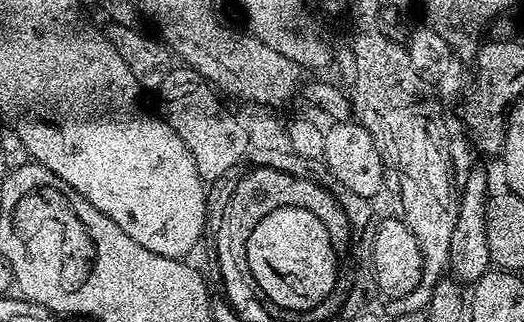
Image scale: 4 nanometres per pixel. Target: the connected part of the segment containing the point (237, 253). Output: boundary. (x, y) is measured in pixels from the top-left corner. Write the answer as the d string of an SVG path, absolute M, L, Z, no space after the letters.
M252 167L243 178L240 179L236 189L227 203L224 204L222 213L222 225L218 228L218 233L214 237L216 243L216 255L220 258L220 267L228 271L231 267L246 264L246 241L250 233L254 233L254 225L266 213L274 213L274 209L283 207L297 207L306 209L326 225L326 233L330 231L340 231L344 239L353 242L354 232L342 205L322 185L310 181L306 177L290 177L290 173L282 173L278 169L269 167Z

